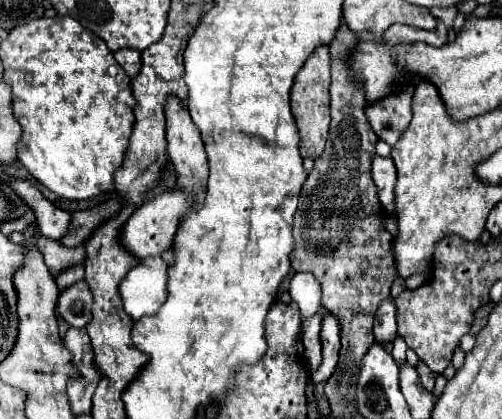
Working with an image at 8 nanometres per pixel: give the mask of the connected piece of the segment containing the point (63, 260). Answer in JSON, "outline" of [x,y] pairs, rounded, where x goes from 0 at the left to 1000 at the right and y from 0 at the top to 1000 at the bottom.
{"outline":[[[76,563],[76,592],[84,592],[88,621],[100,640],[100,649],[112,659],[120,644],[147,635],[147,630],[163,630],[167,625],[167,592],[124,592],[124,582],[116,582],[116,573],[92,568],[92,563]]]}

